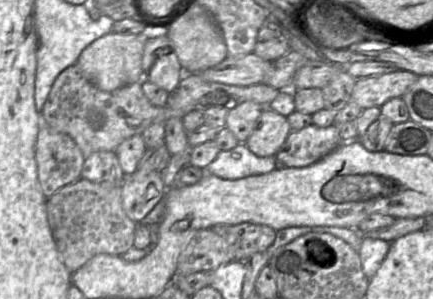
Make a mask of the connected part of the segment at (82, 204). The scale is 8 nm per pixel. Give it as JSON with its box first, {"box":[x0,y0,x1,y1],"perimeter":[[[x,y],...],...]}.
{"box":[46,178,139,274],"perimeter":[[[79,178],[77,181],[73,183],[61,187],[51,197],[47,198],[46,200],[47,220],[52,233],[52,237],[56,244],[61,260],[63,261],[65,267],[71,274],[76,272],[87,261],[89,261],[92,257],[98,254],[120,256],[133,247],[135,230],[139,223],[132,221],[124,212],[121,201],[121,191],[122,191],[122,184],[112,184],[110,182],[95,183],[83,178]]]}

